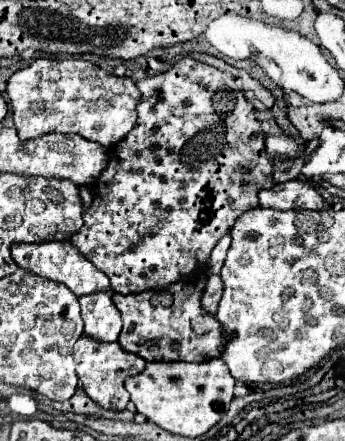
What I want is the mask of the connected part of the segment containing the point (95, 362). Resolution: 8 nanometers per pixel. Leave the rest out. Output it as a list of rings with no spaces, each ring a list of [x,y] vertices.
[[[80,336],[80,340],[74,344],[74,360],[76,360],[76,372],[80,378],[80,386],[84,388],[84,392],[98,402],[104,408],[112,408],[112,410],[124,410],[130,396],[124,388],[124,380],[128,376],[140,374],[146,366],[146,360],[136,356],[136,354],[128,354],[120,348],[118,342],[98,342],[92,340],[90,336]]]

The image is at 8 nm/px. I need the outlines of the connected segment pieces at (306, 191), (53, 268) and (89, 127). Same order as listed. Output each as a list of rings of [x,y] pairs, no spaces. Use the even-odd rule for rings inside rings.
[[[290,180],[276,184],[272,190],[262,190],[260,194],[262,208],[274,210],[322,210],[322,196],[302,180]]]
[[[48,240],[48,242],[32,242],[32,244],[20,242],[20,244],[12,244],[10,252],[12,252],[14,262],[20,268],[26,268],[48,280],[66,284],[76,296],[84,296],[84,294],[92,294],[92,292],[110,288],[108,276],[100,272],[84,254],[80,254],[80,250],[74,244],[70,244],[70,240]]]
[[[34,60],[8,80],[6,88],[14,112],[14,128],[20,140],[34,140],[50,132],[80,134],[106,148],[112,148],[136,124],[140,90],[126,76],[114,76],[90,60]]]

